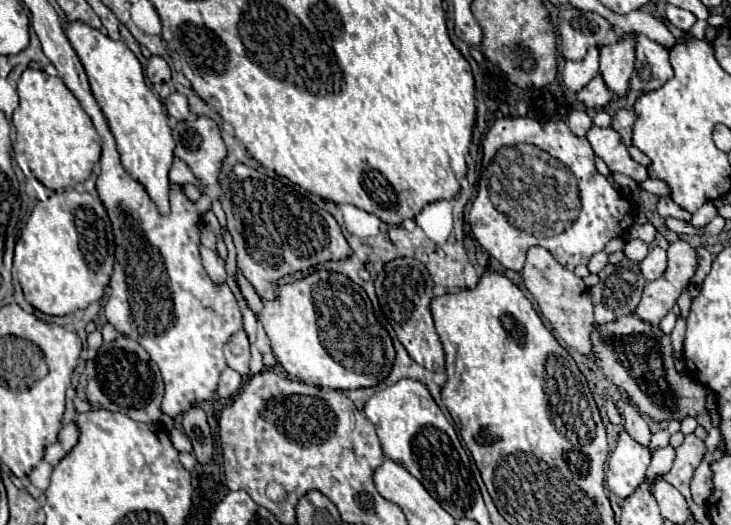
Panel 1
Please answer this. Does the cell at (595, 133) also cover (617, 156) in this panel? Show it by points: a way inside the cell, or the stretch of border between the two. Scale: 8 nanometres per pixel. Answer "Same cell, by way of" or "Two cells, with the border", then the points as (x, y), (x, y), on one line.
Same cell, by way of (603, 147)

